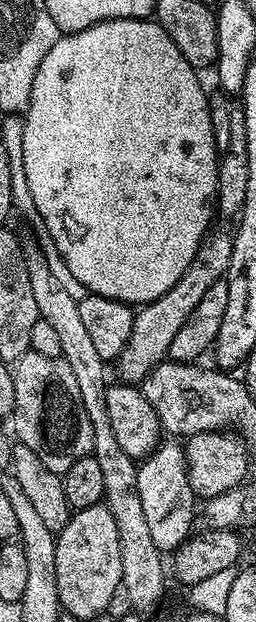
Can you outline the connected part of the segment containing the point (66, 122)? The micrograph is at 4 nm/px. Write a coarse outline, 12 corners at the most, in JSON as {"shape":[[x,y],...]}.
{"shape":[[155,19],[61,35],[22,163],[89,293],[166,295],[220,163]]}

